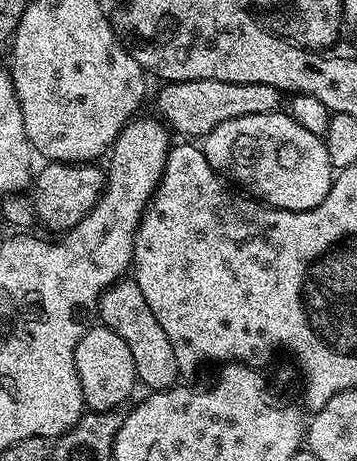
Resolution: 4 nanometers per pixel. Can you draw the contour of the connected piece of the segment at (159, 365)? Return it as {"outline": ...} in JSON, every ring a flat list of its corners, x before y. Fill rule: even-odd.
{"outline":[[124,277,108,287,99,296,97,315,102,326,113,329,113,333,117,333,117,337,121,337,125,345,129,345,129,353,133,353,135,378,142,386,143,383,147,386,148,392,164,391,180,382,177,357,173,357,173,345,169,337,165,337,165,329,161,329,161,321,153,317,153,309,149,309,149,301,145,301,134,278]]}

